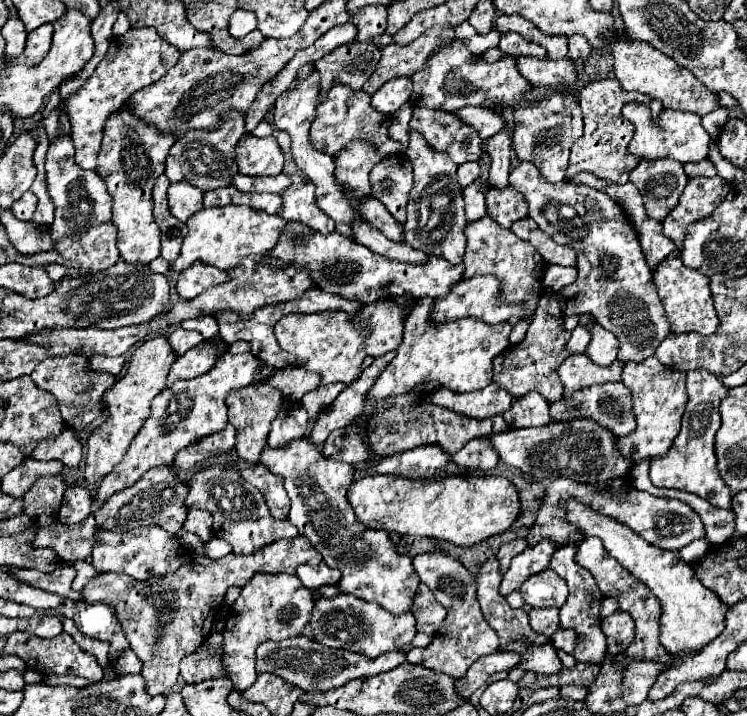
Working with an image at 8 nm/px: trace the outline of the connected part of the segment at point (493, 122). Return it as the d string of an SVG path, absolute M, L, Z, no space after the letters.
M466 107L466 109L460 109L456 115L464 123L472 125L480 133L480 137L484 137L484 139L492 137L494 133L498 133L498 131L502 131L506 127L502 115L498 115L496 111L490 111L490 109L472 109L472 107Z

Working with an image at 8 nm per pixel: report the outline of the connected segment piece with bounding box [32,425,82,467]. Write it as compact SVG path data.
M64 425L62 433L56 439L50 439L38 445L38 449L34 449L32 455L34 459L40 459L40 461L58 459L68 467L76 467L82 459L82 447L80 447L80 441L76 439L74 429Z

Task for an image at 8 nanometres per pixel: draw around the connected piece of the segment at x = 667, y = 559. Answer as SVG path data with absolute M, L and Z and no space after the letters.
M570 497L566 501L560 501L560 505L566 507L566 521L570 525L580 523L580 531L586 537L600 537L604 549L634 577L638 577L644 585L648 585L660 599L662 605L660 641L674 657L682 657L690 651L702 649L706 643L710 643L714 637L722 633L724 615L730 607L722 605L718 601L718 595L714 591L708 591L698 581L694 569L688 563L684 563L678 553L670 553L666 549L654 549L654 545L638 537L638 533L634 533L620 521L614 521L614 517L602 515L596 509L578 503L578 499Z

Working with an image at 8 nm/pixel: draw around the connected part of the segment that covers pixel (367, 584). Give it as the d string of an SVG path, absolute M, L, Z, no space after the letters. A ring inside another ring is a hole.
M308 439L290 441L282 449L266 447L260 463L272 473L278 473L286 481L286 493L292 501L288 519L298 527L300 535L308 537L310 543L320 551L328 567L340 569L342 593L356 595L364 601L372 601L388 609L390 613L404 613L412 605L412 597L418 589L418 575L408 555L398 555L386 531L366 529L354 515L348 503L348 487L354 479L354 469L346 463L330 461L322 451ZM342 553L352 553L342 559Z

